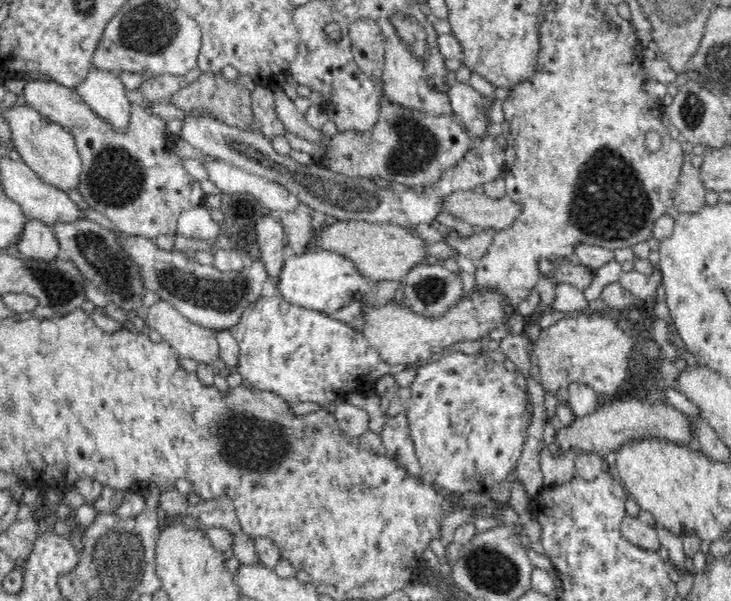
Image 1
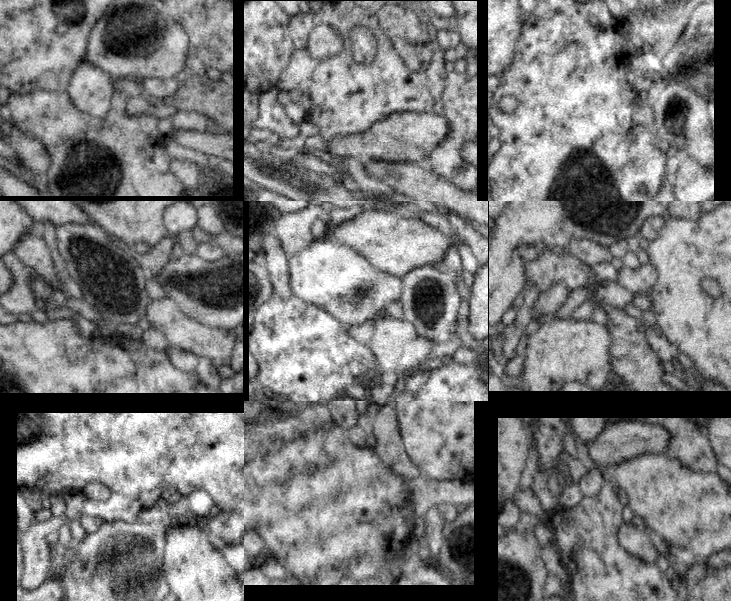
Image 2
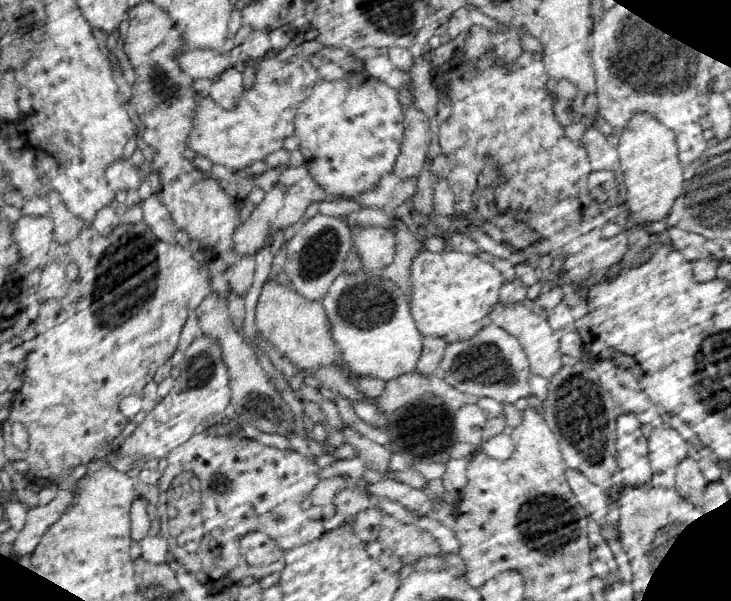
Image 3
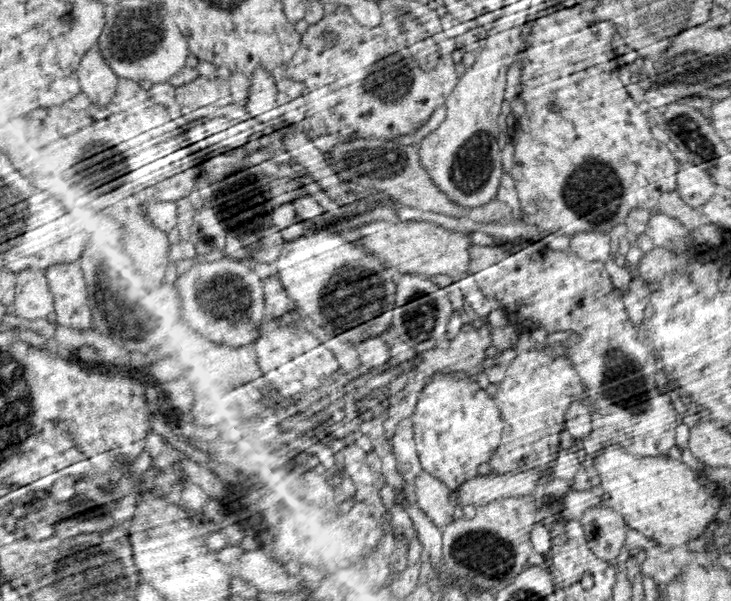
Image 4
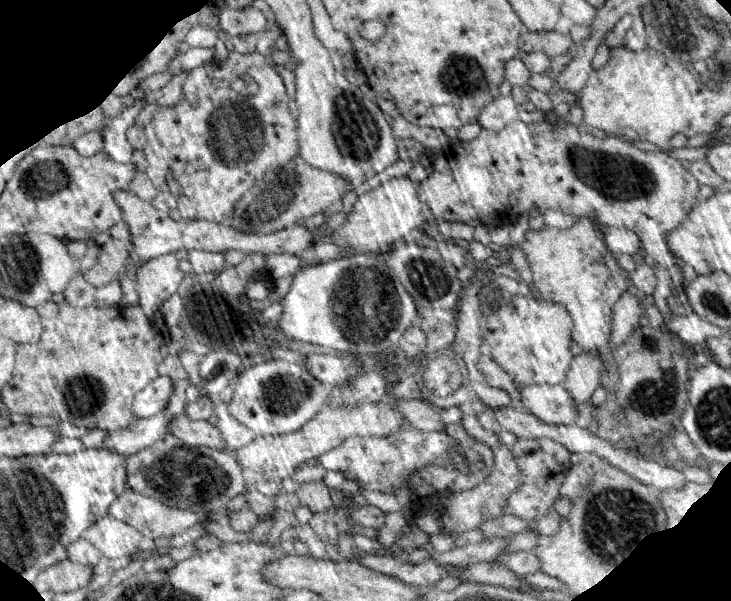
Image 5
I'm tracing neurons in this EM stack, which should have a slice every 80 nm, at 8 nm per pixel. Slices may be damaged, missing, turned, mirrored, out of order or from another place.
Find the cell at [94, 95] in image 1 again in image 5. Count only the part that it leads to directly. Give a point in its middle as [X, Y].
[15, 320]

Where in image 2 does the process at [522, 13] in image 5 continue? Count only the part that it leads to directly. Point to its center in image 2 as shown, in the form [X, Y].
[695, 186]

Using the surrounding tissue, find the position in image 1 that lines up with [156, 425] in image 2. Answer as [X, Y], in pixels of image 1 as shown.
[137, 409]

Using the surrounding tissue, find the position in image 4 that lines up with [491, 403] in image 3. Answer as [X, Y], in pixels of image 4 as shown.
[197, 256]

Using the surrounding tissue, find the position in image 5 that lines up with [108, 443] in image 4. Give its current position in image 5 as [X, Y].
[274, 569]

